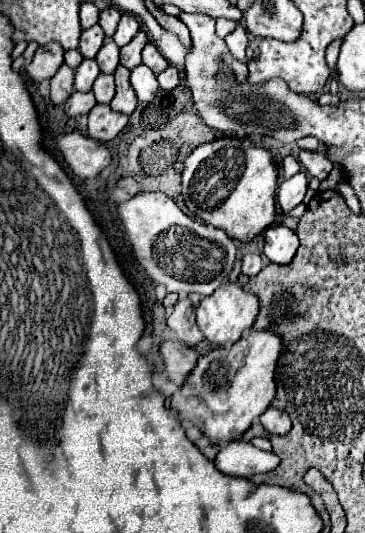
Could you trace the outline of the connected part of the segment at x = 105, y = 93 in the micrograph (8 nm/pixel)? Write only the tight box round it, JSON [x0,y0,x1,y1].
[93,73,115,103]

